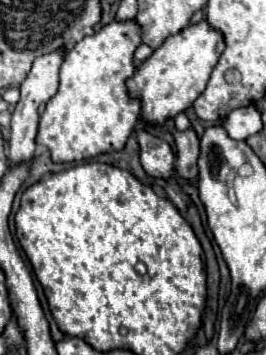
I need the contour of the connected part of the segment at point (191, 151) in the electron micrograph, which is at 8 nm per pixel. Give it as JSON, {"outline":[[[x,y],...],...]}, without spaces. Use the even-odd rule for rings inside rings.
{"outline":[[[187,128],[183,132],[173,130],[171,132],[175,146],[177,146],[177,162],[175,170],[181,178],[191,180],[197,176],[197,158],[199,158],[199,136],[195,128]]]}

